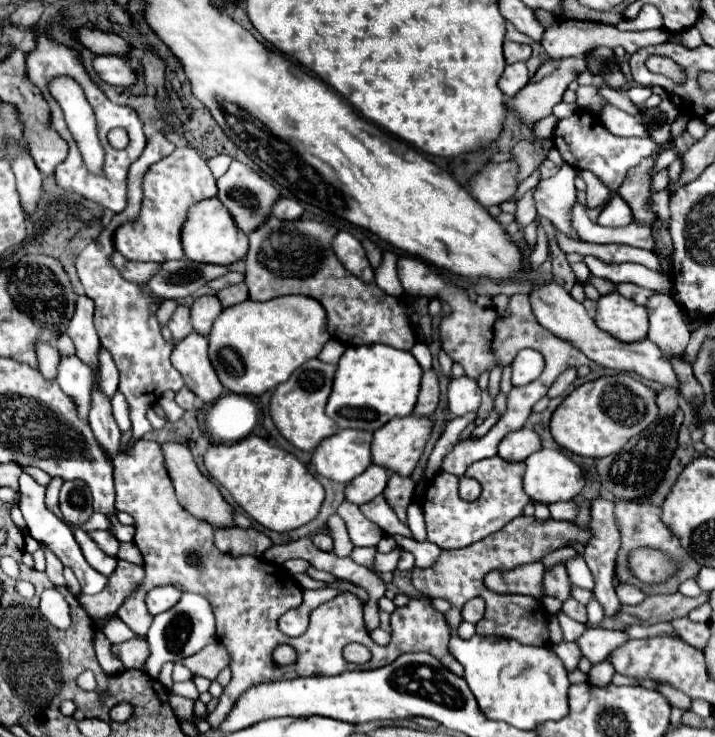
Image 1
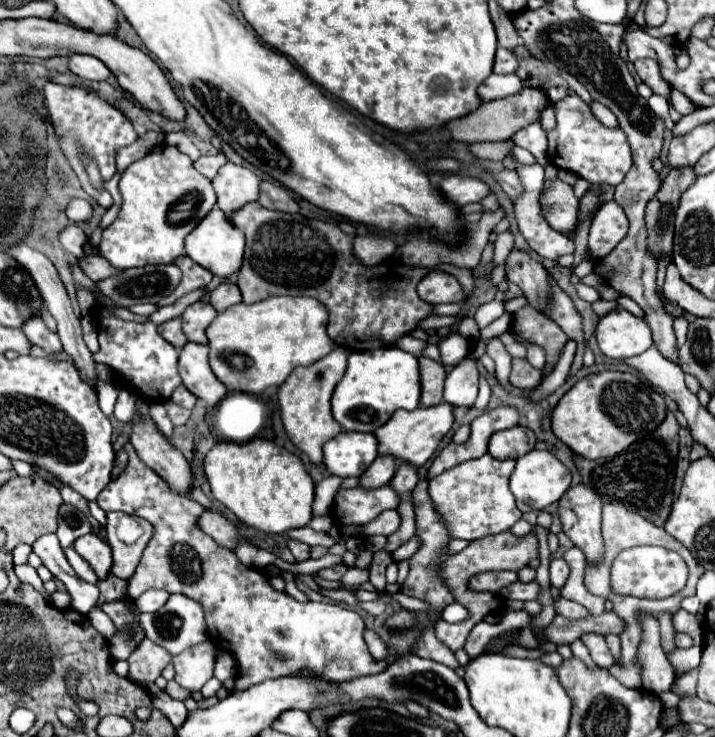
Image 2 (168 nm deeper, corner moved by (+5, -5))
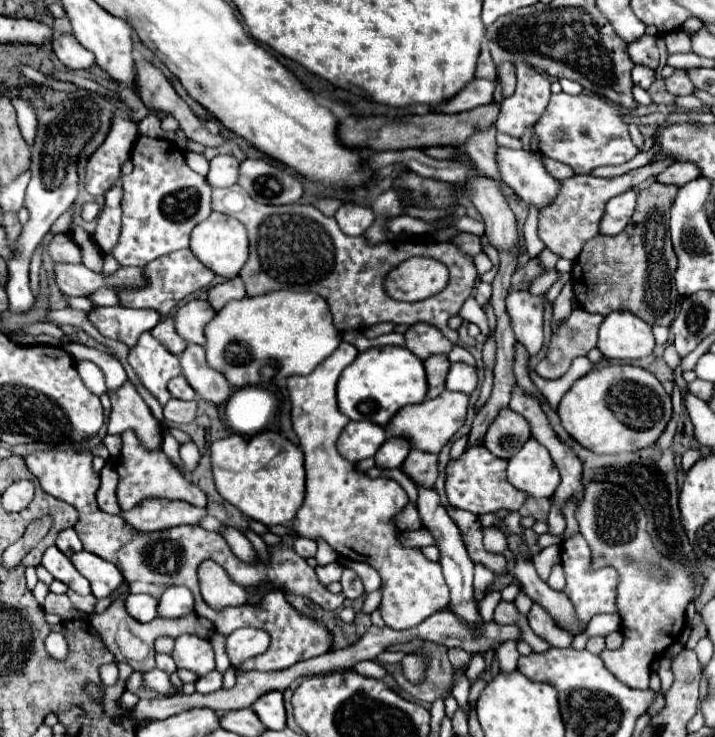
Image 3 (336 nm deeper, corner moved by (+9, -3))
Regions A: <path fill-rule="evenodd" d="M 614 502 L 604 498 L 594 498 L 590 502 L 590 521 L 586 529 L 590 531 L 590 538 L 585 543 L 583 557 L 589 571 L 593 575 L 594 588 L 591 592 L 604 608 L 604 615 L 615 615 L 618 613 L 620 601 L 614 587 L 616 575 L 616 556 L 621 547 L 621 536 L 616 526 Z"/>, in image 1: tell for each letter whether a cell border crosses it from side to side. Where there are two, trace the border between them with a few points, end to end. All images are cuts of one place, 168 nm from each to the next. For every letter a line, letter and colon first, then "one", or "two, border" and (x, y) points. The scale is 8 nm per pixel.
A: one

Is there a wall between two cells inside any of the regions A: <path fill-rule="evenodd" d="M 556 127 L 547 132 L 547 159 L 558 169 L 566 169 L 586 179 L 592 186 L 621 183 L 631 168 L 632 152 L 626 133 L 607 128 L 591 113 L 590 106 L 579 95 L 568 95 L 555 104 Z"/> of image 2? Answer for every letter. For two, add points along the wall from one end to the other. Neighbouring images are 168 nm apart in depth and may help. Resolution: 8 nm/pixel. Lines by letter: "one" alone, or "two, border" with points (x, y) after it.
A: one

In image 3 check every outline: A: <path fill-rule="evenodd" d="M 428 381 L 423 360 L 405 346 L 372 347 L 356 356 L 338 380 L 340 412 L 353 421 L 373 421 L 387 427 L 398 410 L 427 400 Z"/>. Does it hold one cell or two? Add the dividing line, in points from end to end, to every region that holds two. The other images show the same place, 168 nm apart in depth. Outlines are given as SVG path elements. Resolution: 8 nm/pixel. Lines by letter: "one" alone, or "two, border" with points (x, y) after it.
A: one

